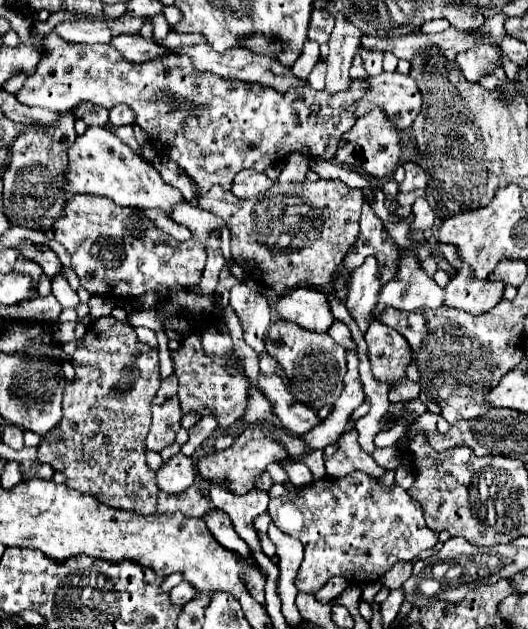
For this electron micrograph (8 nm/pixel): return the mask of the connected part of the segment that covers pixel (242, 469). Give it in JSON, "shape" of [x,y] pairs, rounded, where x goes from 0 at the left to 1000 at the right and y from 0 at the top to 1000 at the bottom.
{"shape":[[[491,674],[468,677],[441,703],[441,709],[434,709],[422,719],[407,719],[396,725],[384,725],[373,731],[373,747],[384,760],[396,760],[400,766],[422,766],[434,763],[438,766],[438,779],[456,789],[468,785],[472,779],[483,776],[483,763],[502,750],[509,734],[532,731],[544,725],[544,715],[532,703],[525,703],[502,680],[494,680]]]}

